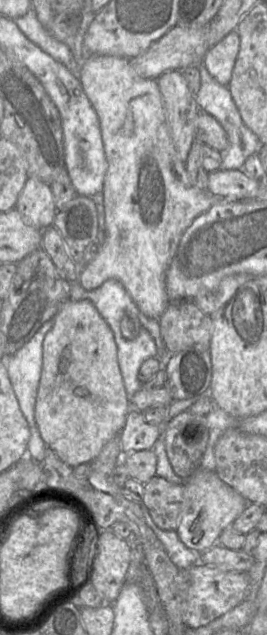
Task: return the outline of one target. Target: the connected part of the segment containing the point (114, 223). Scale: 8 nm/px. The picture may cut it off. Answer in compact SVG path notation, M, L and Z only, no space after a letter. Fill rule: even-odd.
M88 54L81 63L79 80L97 113L107 161L102 189L105 240L94 259L80 269L79 283L85 290L91 291L106 280L115 279L122 284L140 312L159 320L169 304L165 287L166 272L185 230L197 216L225 199L200 190L190 183L185 162L180 159L170 135L157 79L137 74L129 59Z

